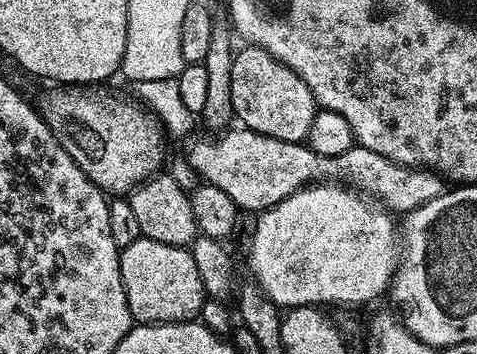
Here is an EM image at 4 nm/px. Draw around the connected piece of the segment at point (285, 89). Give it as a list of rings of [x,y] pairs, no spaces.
[[[245,44],[243,48],[235,50],[230,67],[230,99],[234,103],[235,120],[245,129],[270,135],[270,139],[303,142],[310,131],[310,123],[314,123],[314,115],[318,108],[310,87],[306,87],[306,83],[302,83],[302,79],[294,75],[290,67],[278,63],[274,55],[262,51],[256,45]]]

